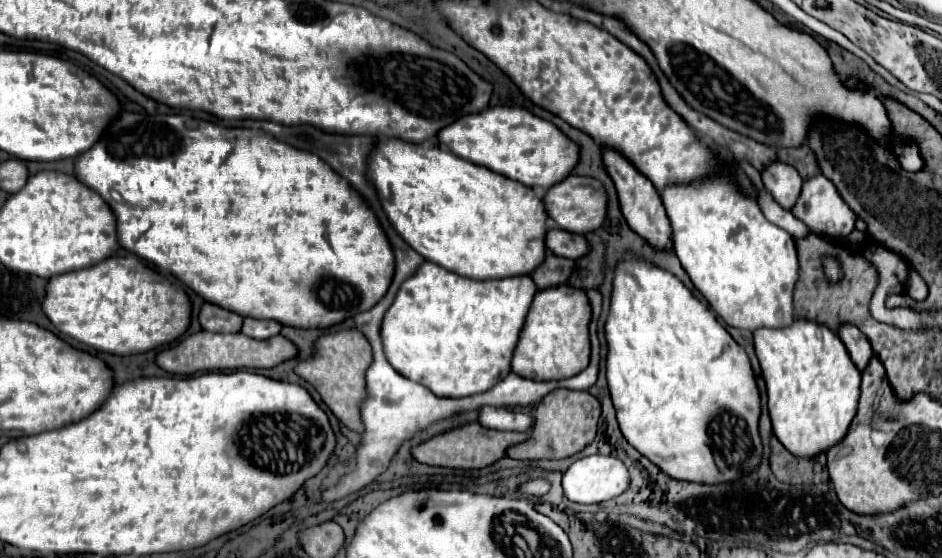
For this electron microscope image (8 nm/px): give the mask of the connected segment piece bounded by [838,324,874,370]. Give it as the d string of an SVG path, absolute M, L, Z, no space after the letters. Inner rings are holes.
M842 326L840 332L838 332L840 340L844 342L844 346L848 348L850 352L850 358L852 362L856 364L858 370L864 370L868 366L868 362L872 360L874 352L872 352L872 346L868 344L868 338L854 326Z

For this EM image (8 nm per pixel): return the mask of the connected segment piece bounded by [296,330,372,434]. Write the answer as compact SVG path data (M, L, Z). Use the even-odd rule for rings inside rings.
M344 330L336 334L320 336L316 344L316 356L312 360L300 362L296 366L296 374L310 382L328 404L328 408L336 414L336 418L350 430L362 434L364 424L360 416L360 406L366 400L366 370L372 364L372 348L364 334L358 330Z

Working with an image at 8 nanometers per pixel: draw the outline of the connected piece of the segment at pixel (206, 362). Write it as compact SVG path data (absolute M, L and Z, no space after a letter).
M198 332L182 342L162 350L156 356L156 364L172 374L190 376L196 372L210 372L210 370L236 370L236 368L274 368L284 360L290 360L298 354L298 348L284 336L272 336L268 340L254 340L244 334L212 334L212 332Z

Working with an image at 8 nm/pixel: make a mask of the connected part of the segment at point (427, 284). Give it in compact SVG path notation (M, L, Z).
M424 262L414 276L410 276L398 290L394 304L382 322L382 344L388 362L402 376L426 386L436 396L462 398L490 390L512 372L512 356L518 344L530 304L538 288L530 276L502 278L502 280L472 280L448 272L446 268Z

